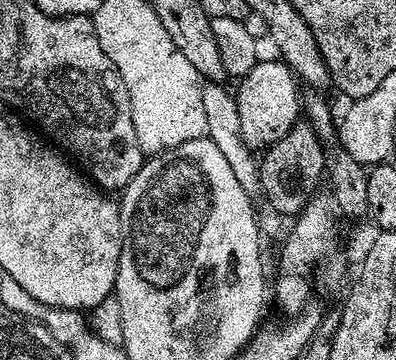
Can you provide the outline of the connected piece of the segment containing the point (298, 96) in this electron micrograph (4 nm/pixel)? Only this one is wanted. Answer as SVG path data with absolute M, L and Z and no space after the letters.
M258 60L246 76L239 79L235 87L236 103L238 104L238 124L242 126L242 140L246 140L253 152L263 152L273 146L286 132L292 130L292 125L302 114L302 90L298 79L292 73L287 62L264 62Z

